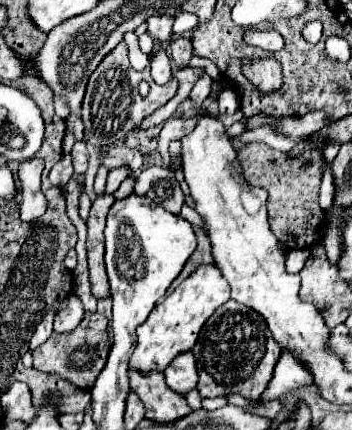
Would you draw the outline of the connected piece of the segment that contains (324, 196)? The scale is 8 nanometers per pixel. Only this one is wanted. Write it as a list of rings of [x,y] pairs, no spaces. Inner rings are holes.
[[[328,168],[323,173],[319,190],[319,205],[326,212],[332,208],[332,198],[334,198],[334,178],[330,172],[331,169]]]

